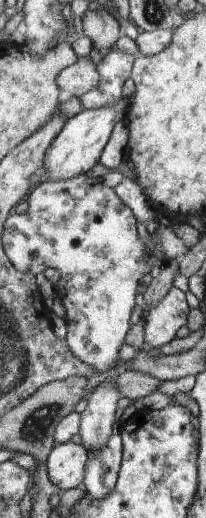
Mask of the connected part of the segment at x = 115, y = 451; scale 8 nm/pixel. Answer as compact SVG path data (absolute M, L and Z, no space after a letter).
M111 435L99 451L91 451L87 459L86 494L93 499L104 499L114 491L122 463L122 441Z

